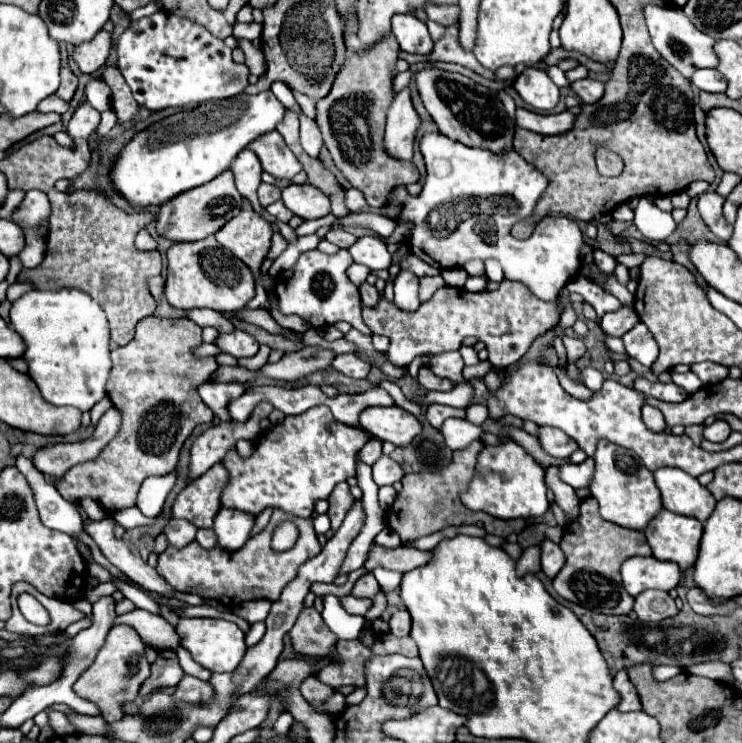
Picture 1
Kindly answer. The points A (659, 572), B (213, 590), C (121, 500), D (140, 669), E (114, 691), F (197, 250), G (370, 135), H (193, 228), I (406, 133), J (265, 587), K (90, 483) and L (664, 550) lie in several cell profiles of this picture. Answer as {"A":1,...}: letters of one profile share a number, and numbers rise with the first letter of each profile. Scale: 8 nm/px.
{"A":1,"B":2,"C":3,"D":4,"E":4,"F":5,"G":6,"H":7,"I":8,"J":2,"K":3,"L":9}

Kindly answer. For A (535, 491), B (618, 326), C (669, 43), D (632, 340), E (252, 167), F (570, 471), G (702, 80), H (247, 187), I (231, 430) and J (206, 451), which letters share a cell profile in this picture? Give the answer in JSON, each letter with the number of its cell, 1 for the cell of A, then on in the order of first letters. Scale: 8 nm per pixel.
{"A":1,"B":2,"C":3,"D":4,"E":5,"F":6,"G":7,"H":5,"I":8,"J":8}

